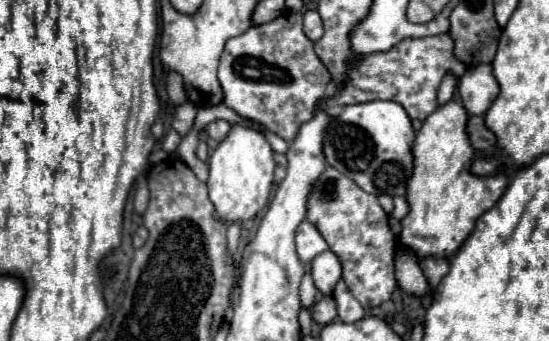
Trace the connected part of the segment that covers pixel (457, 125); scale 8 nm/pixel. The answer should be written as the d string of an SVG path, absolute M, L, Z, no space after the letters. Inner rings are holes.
M447 102L445 106L439 106L421 126L417 132L415 144L413 144L413 156L415 156L415 170L411 180L407 182L407 204L409 204L409 214L401 220L401 234L399 234L399 244L405 248L413 250L417 260L423 258L451 258L459 246L465 242L465 238L471 234L475 228L475 220L495 202L501 198L501 194L507 188L507 176L501 170L497 176L473 176L469 172L471 158L473 158L473 148L469 144L469 138L465 134L465 122L467 122L467 112L459 102Z

